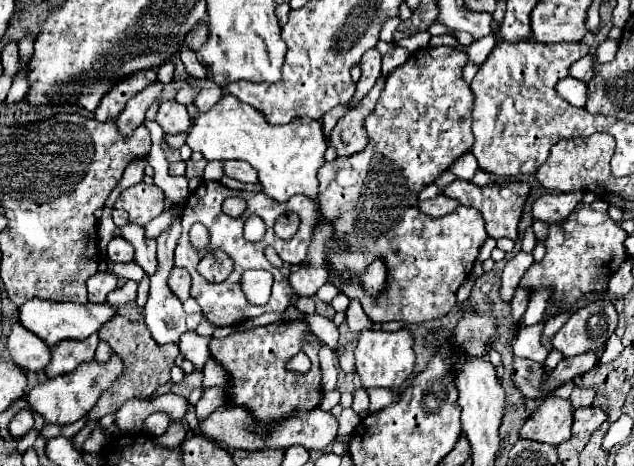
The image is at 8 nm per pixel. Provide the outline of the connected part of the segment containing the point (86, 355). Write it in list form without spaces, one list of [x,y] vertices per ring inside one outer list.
[[[98,333],[88,337],[88,341],[60,341],[60,345],[54,345],[52,361],[46,367],[48,377],[58,377],[74,371],[82,361],[90,361],[94,357],[98,345]]]

